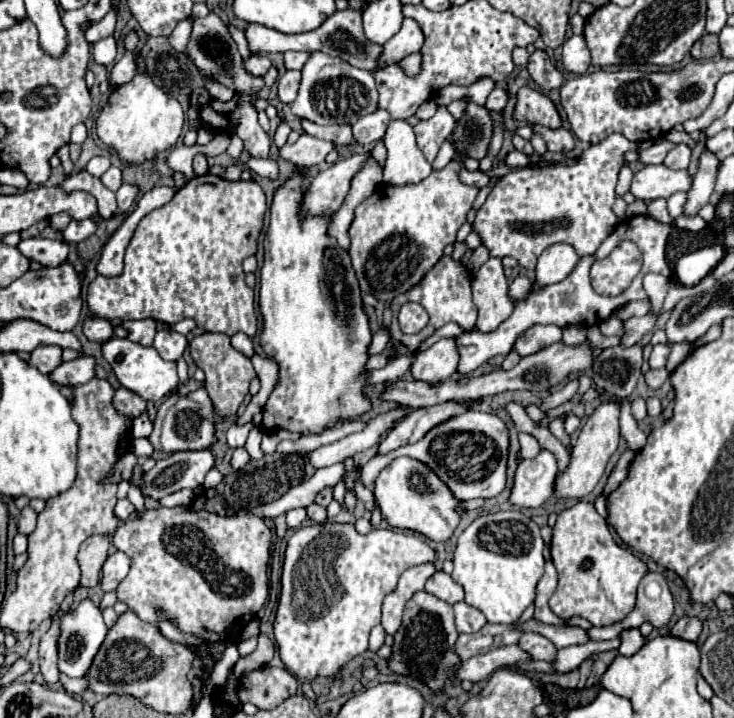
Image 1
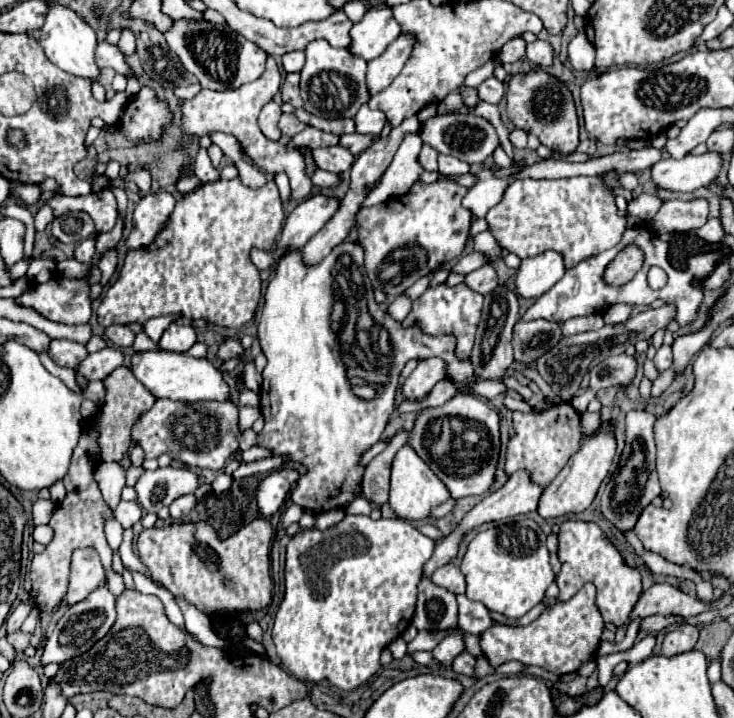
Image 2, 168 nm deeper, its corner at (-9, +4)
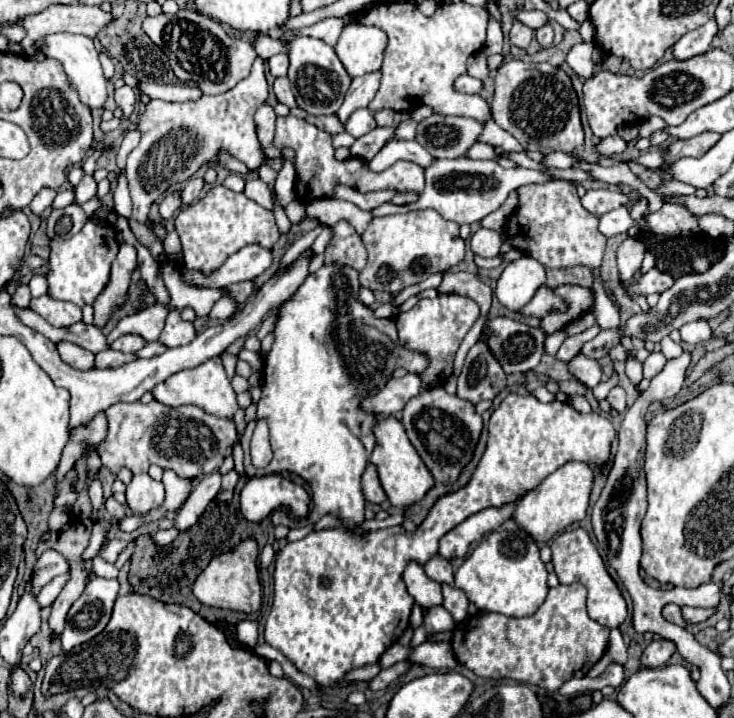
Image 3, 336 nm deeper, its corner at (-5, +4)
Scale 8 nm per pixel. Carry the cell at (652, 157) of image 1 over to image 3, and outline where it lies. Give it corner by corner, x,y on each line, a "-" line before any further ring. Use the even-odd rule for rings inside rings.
463,157
463,159
437,159
435,167
425,169
425,179
427,179
425,189
413,207
419,209
431,207
439,211
445,219
463,225
463,223
481,221
489,213
497,211
515,187
529,183
547,183
553,177
549,171
537,171
525,167
503,169
497,161
473,161

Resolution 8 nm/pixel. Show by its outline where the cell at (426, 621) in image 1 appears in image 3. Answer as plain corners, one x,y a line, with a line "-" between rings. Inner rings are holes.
409,563
403,577
405,577
407,591
411,593
411,597
423,611
443,605
441,585
435,583
433,579
427,579
427,575
423,573
423,567
419,563

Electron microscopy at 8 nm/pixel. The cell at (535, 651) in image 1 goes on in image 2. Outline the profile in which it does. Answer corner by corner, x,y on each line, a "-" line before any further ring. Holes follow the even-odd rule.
585,583
569,601
549,601
547,609
525,627
491,625
479,637
479,645
487,661
497,667
507,661
543,667
555,675
575,673
579,667
595,659
605,621
595,605
595,585

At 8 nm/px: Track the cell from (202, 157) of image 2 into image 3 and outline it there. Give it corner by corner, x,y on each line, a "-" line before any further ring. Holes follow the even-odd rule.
191,177
185,185
183,185
183,205
193,203
195,199
199,199
201,189
203,189
205,181
201,177

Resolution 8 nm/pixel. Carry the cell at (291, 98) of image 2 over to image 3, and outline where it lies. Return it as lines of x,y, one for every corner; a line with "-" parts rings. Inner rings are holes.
277,77
275,79
275,85
273,85
273,91
275,91
279,103
283,103
287,107
295,107
297,105
295,103
295,97
291,93
291,85
289,85
289,79
287,77

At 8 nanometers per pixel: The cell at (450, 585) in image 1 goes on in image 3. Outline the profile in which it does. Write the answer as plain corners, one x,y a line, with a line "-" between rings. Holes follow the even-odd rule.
435,555
429,563
425,563
425,575
437,583
447,583
447,585
453,585
453,569
451,569
451,563
439,555

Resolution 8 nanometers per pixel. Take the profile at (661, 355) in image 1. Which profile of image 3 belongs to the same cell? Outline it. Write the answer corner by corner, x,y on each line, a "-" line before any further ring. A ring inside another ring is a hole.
653,351
645,361
643,361
643,377
653,379
665,365
665,355
661,351

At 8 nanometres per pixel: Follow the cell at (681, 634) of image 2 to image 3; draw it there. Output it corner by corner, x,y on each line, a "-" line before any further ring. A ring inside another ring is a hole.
655,639
649,643
649,647
643,651
641,663
645,667
663,667
669,657
675,653
675,643
669,639

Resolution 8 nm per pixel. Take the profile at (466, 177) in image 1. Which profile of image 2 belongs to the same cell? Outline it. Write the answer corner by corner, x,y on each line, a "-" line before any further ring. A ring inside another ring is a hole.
439,155
439,173
443,173
443,175
465,175
465,173
469,173
469,165
451,157
451,155

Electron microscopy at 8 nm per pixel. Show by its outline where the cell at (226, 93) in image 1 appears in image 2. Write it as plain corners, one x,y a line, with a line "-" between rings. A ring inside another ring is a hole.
179,19
171,25
171,31
163,33
163,37
167,39
169,49
179,57
183,67
199,79
203,89
213,89
213,91
237,89
243,83
259,79
261,73
265,71
267,53
259,49
255,43
241,37
239,33
231,31
231,27
227,25

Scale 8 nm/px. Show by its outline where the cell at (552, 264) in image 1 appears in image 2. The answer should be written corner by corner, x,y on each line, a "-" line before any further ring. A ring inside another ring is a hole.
545,251
531,259
521,259
515,277
515,293
523,299
537,299
549,291
563,275
563,257
555,251

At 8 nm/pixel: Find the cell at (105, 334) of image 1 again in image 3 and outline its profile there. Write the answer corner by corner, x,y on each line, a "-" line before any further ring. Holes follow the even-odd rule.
121,335
113,345
111,349
117,349
117,351
123,351
123,353
135,353
139,351
147,341
139,335

